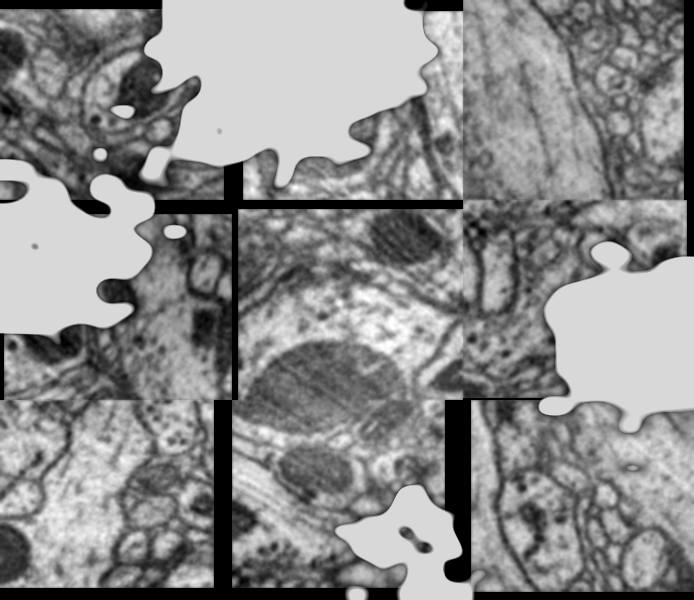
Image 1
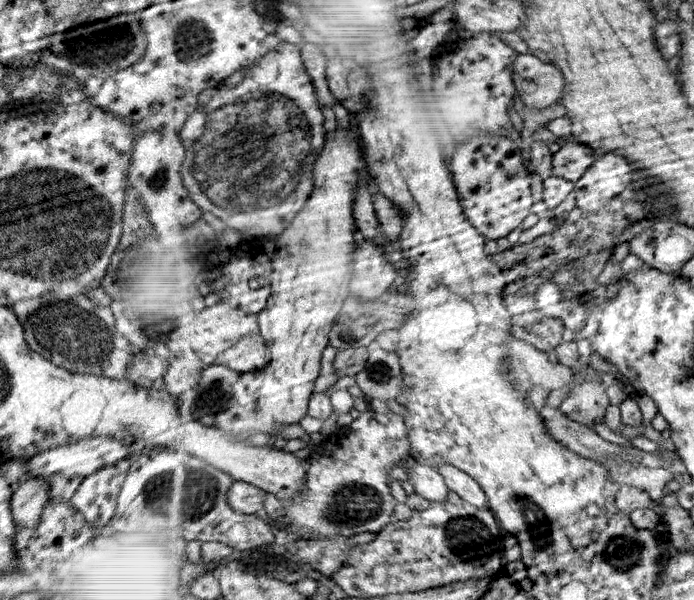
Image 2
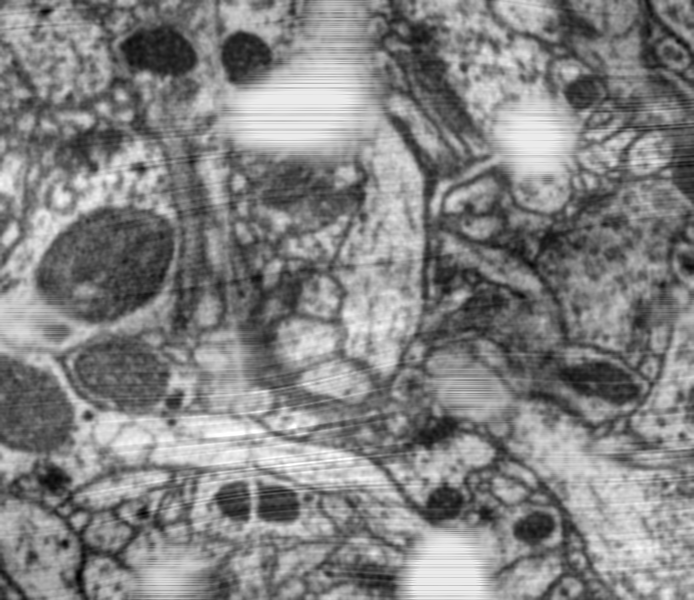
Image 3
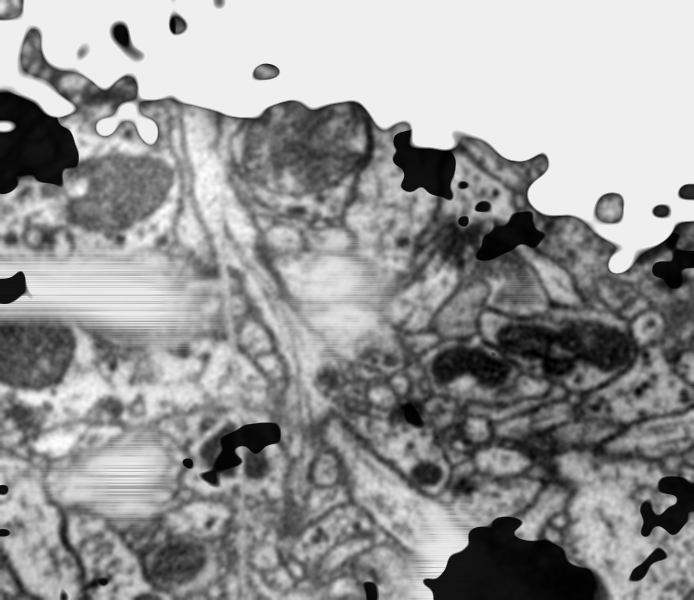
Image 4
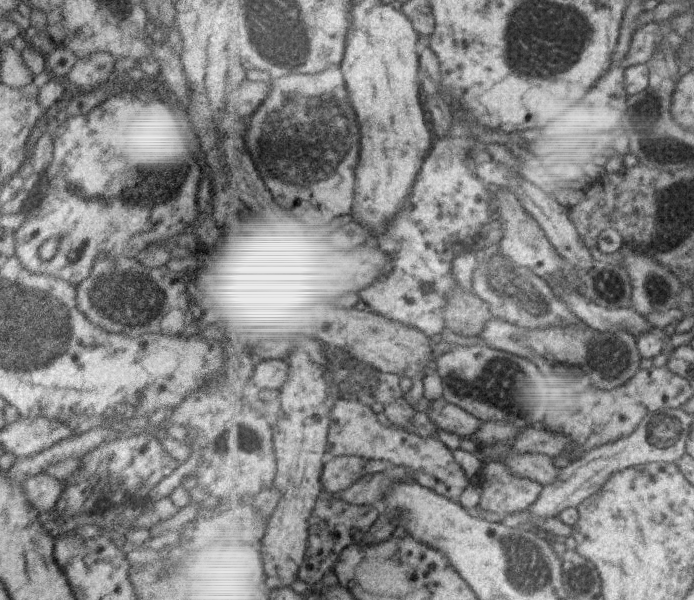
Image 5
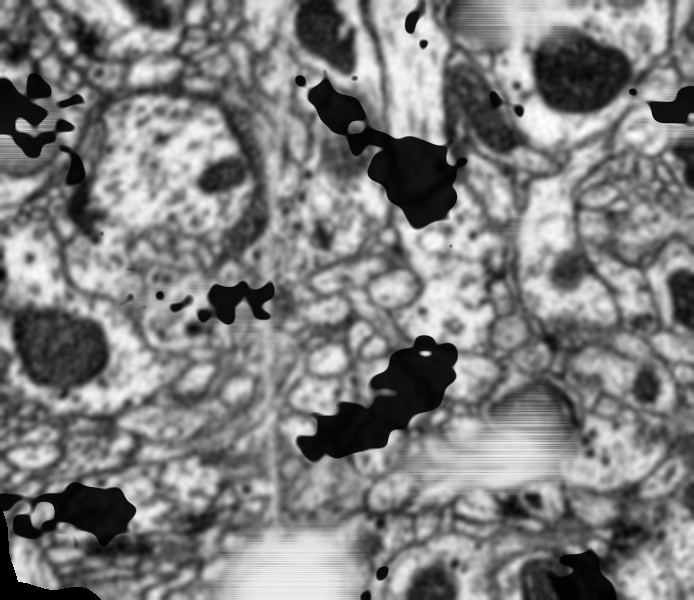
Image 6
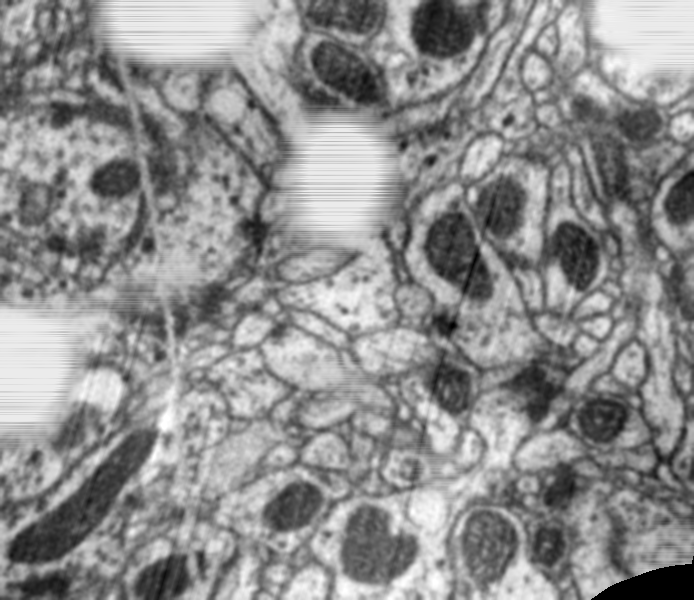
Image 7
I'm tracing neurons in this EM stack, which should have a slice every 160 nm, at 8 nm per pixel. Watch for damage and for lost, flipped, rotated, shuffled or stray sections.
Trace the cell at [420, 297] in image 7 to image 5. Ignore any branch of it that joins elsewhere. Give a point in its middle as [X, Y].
[468, 314]

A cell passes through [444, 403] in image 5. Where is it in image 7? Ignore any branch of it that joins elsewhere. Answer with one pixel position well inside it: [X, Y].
[317, 415]

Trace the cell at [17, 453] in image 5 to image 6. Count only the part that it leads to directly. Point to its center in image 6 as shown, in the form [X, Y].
[37, 457]

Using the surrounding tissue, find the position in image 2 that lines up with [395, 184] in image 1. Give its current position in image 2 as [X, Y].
[317, 196]

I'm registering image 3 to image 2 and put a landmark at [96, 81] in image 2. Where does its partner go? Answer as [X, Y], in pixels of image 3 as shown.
[148, 103]

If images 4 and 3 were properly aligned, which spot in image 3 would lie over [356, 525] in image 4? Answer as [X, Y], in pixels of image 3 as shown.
[381, 552]

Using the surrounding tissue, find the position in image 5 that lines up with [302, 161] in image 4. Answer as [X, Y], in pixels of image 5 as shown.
[305, 156]

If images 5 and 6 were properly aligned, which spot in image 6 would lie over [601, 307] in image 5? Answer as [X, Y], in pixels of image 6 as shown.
[636, 322]

